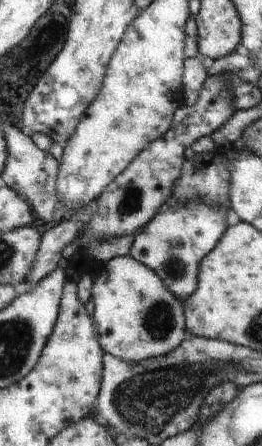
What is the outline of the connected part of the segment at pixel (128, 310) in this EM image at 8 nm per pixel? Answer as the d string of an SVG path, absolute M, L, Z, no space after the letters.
M129 254L116 256L106 261L104 269L98 277L93 279L91 293L94 303L92 320L95 324L99 345L105 354L129 363L138 362L165 355L175 349L183 340L193 337L185 331L182 301L166 288L166 285L152 269Z

